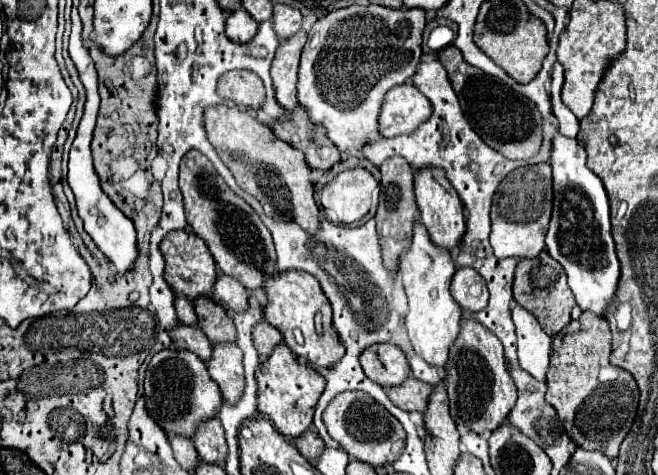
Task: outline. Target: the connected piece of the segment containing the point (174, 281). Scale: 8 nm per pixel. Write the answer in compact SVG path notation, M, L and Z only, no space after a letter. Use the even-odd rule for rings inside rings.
M192 230L168 232L160 242L160 252L166 260L164 278L176 294L184 294L190 300L194 300L196 296L212 294L212 286L216 282L216 264L212 254L208 252L208 246Z

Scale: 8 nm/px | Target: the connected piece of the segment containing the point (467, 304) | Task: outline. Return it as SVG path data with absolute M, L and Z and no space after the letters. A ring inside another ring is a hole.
M458 268L452 278L450 292L454 300L472 314L488 304L488 288L484 284L484 278L474 268Z

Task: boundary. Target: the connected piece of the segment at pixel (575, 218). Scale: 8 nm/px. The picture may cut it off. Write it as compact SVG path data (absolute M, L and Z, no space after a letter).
M558 132L554 134L550 166L554 200L550 228L546 234L548 254L566 270L568 286L574 292L578 306L604 316L614 300L620 280L620 262L610 234L610 206L606 190L602 180L588 170L586 152L574 138L566 138Z

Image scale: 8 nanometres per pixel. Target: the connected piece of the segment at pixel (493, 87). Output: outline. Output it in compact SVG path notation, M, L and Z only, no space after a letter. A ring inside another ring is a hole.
M446 46L438 52L438 60L442 62L442 66L448 72L448 78L452 82L452 88L460 100L462 112L468 118L472 130L496 152L504 154L510 160L520 160L520 158L530 158L540 150L542 144L542 126L540 126L540 112L536 110L536 106L516 94L512 90L506 88L506 84L502 84L500 80L490 78L488 74L484 74L482 70L470 66L464 62L462 52L454 46Z

